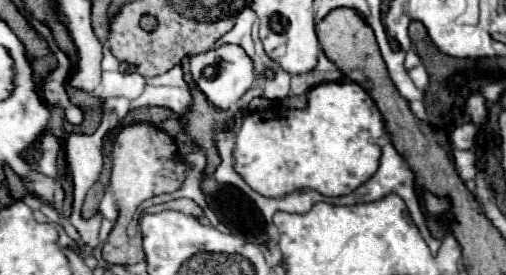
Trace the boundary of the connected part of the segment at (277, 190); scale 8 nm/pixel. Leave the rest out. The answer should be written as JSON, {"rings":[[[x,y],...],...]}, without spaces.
{"rings":[[[352,81],[322,83],[310,89],[304,109],[272,107],[244,117],[232,151],[236,173],[264,197],[312,189],[326,197],[340,197],[360,187],[380,161],[374,139],[384,135],[384,119],[372,97]]]}

